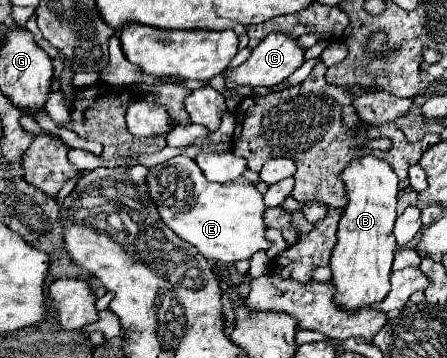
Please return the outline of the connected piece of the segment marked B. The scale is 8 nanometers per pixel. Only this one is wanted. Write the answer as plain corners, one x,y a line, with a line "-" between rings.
372,155
356,159
344,169
342,181
348,191
348,207
342,213
336,247
332,249
330,269
336,285
336,303
346,311
358,311
384,299
390,291
390,271
396,251
392,227
396,221
398,177
390,164

